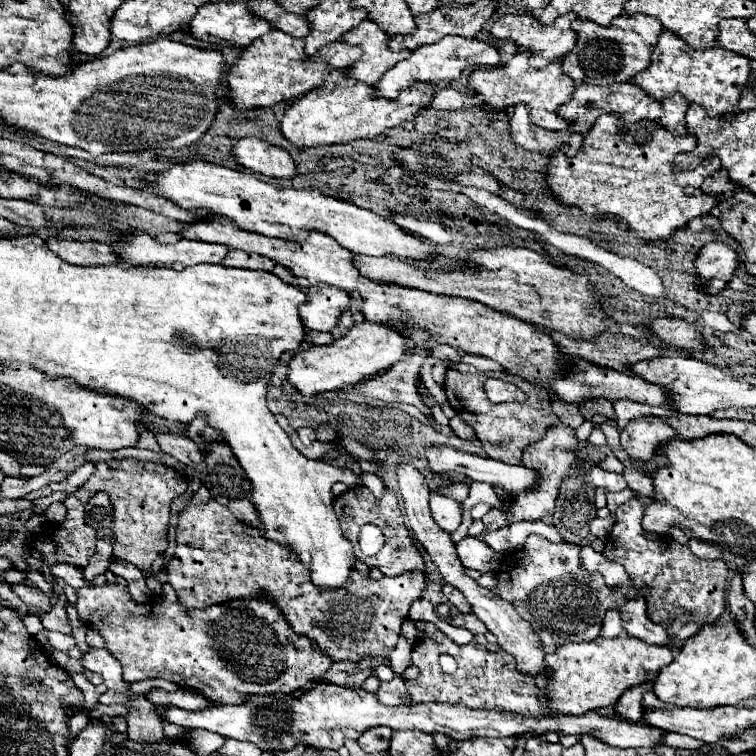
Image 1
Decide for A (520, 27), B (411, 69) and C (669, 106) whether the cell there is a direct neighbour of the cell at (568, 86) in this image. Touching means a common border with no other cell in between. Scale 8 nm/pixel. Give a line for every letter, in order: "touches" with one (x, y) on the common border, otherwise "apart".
A: touches (527, 49)
B: touches (479, 68)
C: apart

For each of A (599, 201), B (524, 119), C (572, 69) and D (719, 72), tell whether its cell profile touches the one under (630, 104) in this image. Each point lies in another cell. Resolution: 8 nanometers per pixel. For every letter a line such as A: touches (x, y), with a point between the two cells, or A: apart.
A: touches (620, 118)
B: touches (576, 132)
C: touches (603, 84)
D: touches (646, 91)

